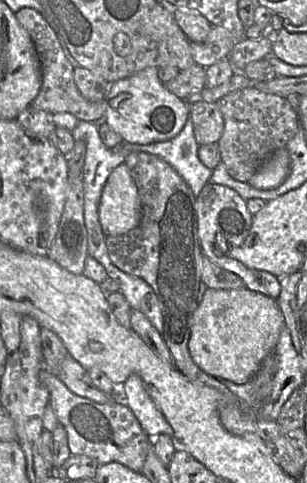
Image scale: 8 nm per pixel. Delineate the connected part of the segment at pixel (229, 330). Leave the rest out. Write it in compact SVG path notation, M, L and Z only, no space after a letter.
M207 288L193 315L189 354L208 375L235 384L246 384L255 376L264 358L275 350L284 327L276 299L247 288Z

